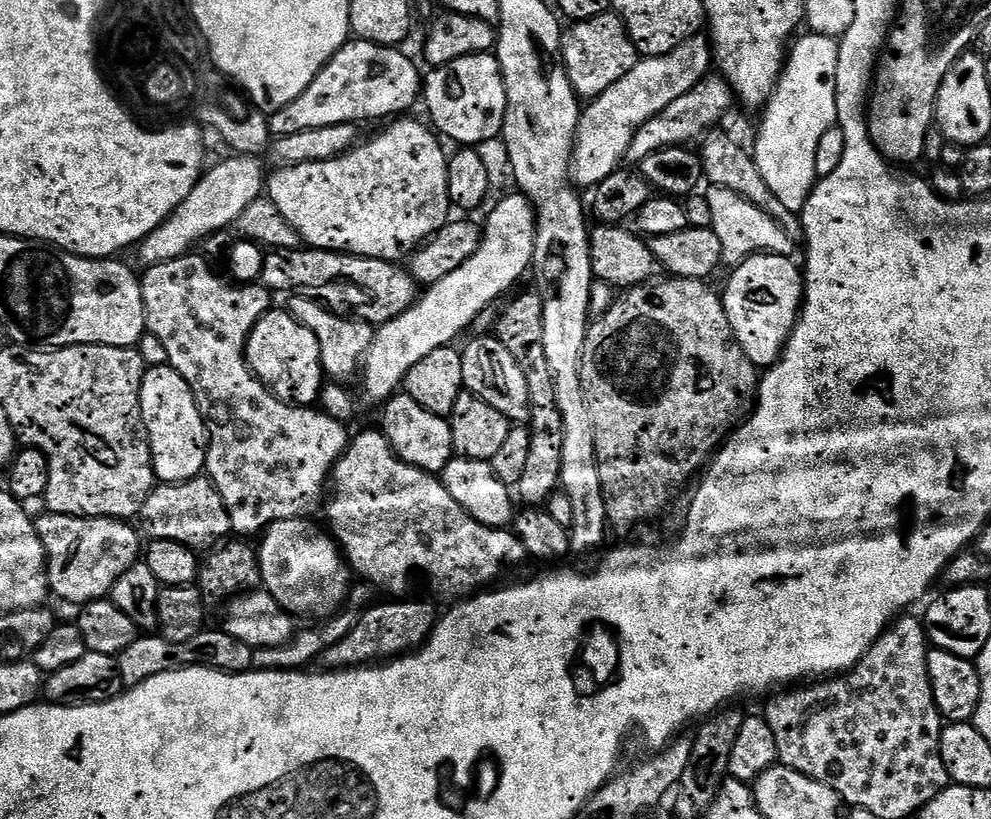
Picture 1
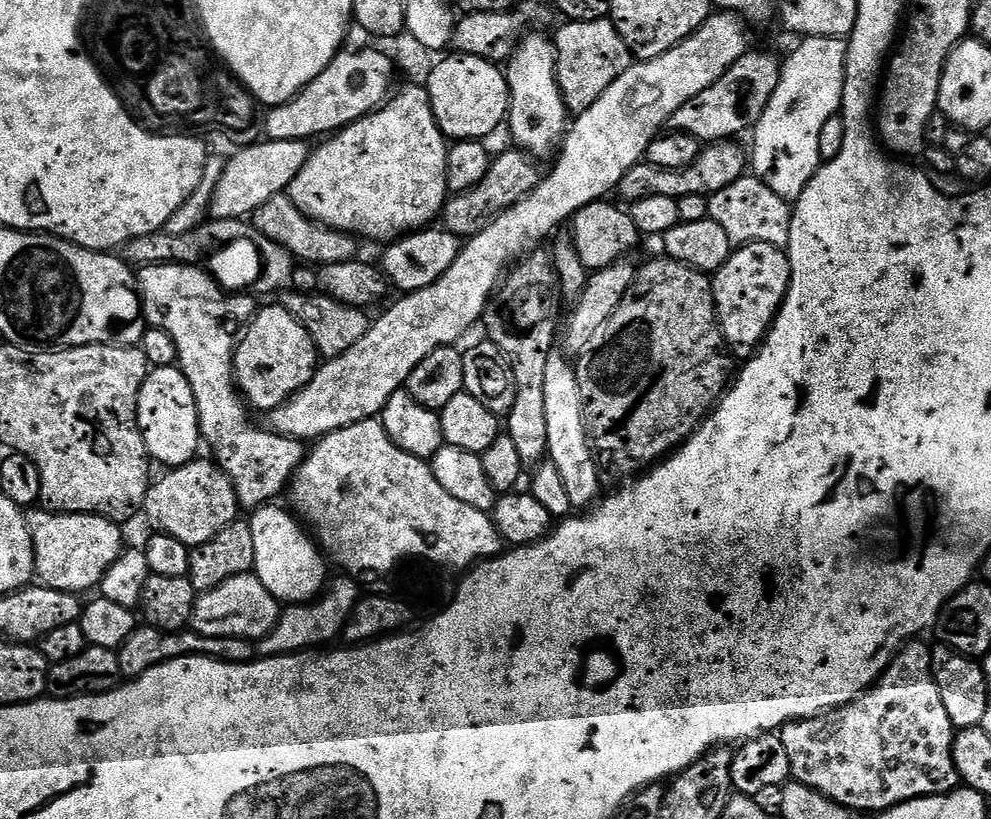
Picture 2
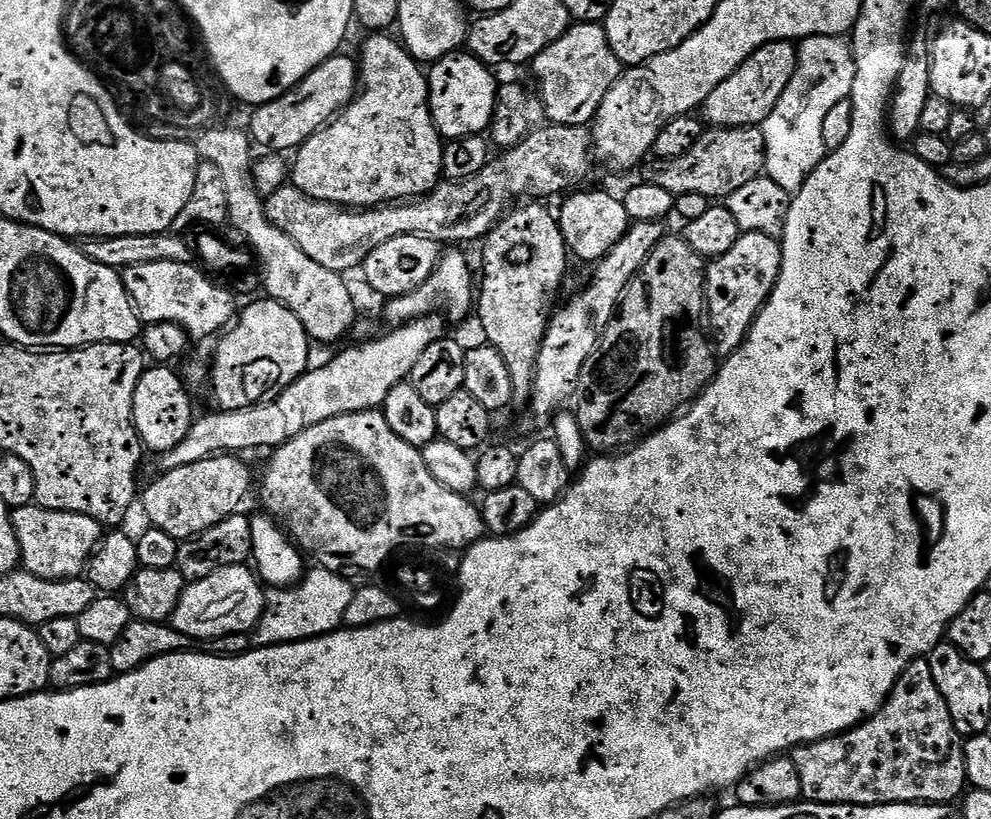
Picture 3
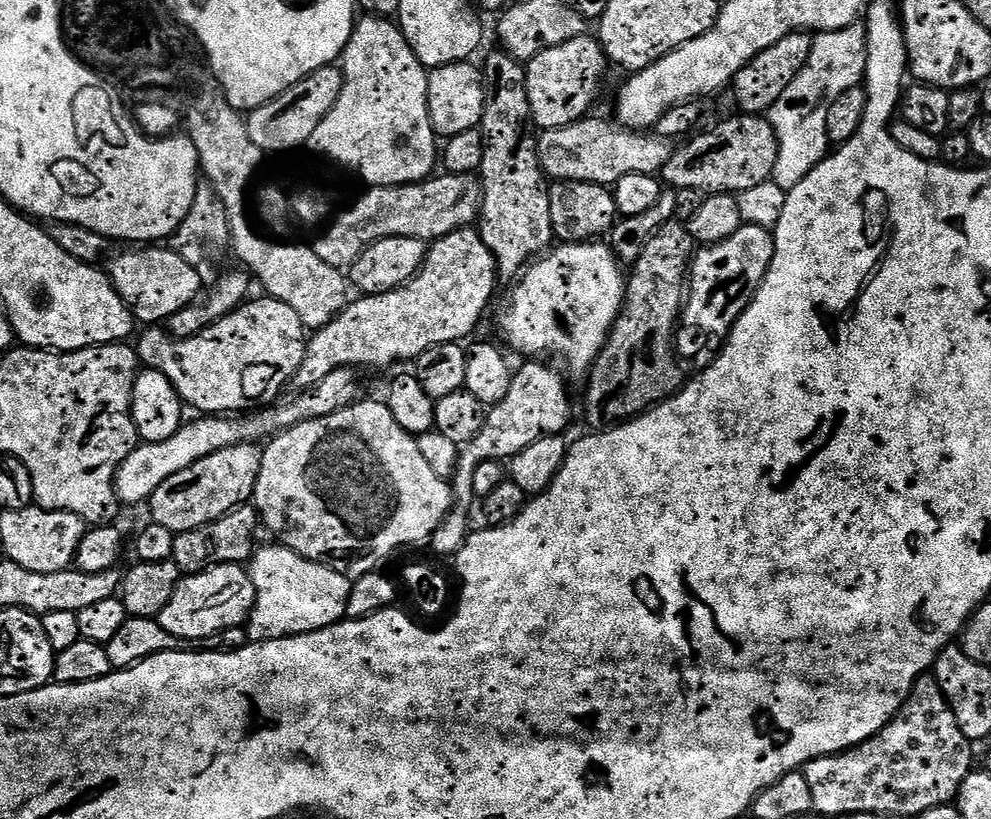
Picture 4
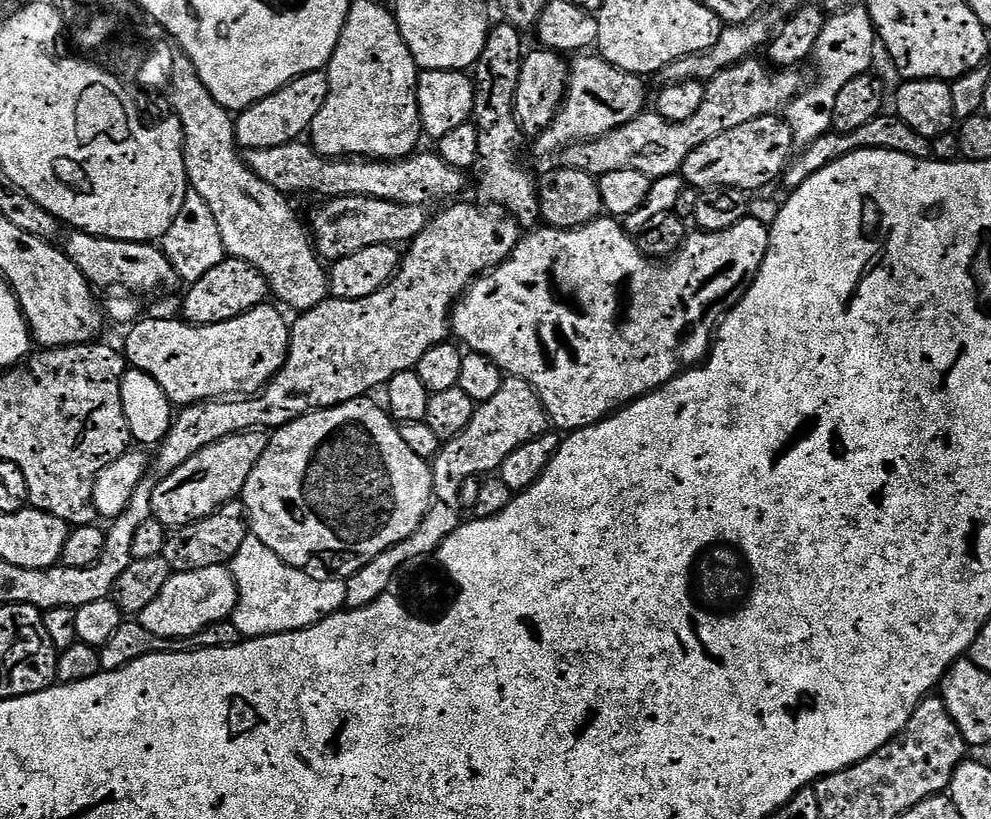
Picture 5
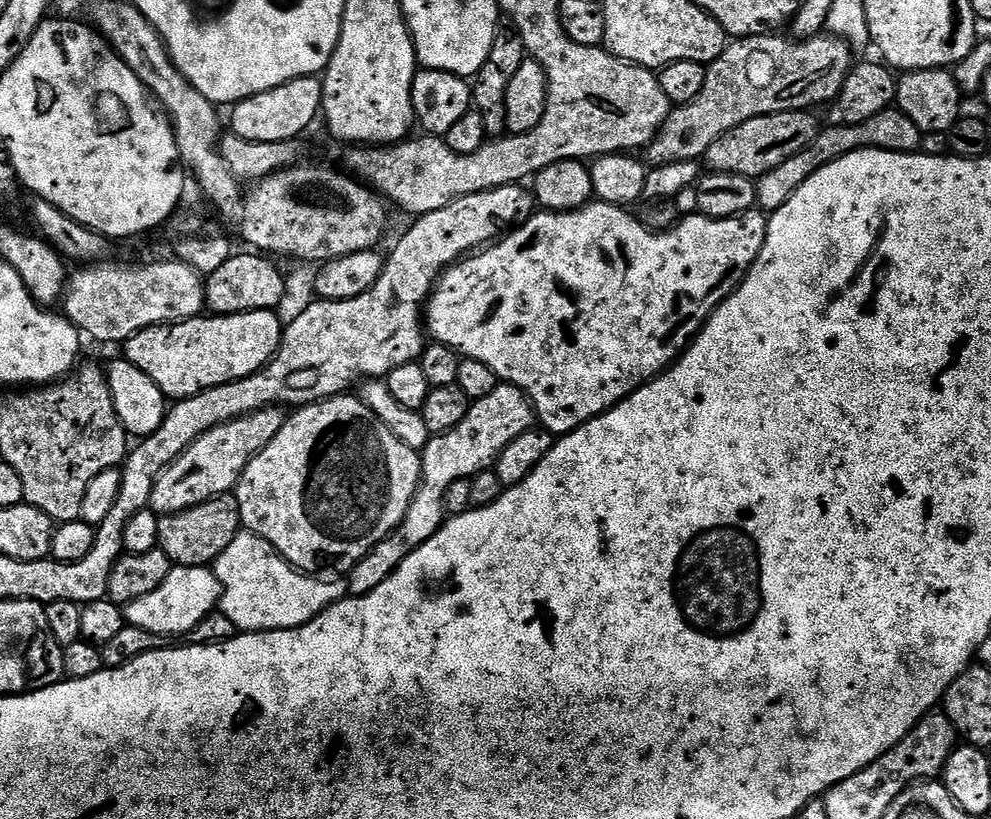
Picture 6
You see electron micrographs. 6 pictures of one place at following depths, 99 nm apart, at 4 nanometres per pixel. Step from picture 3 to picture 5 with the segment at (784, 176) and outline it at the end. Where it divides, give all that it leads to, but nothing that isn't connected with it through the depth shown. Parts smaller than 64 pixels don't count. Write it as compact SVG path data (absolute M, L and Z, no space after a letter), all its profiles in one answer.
M867 7L836 10L825 19L822 34L810 57L811 63L816 63L816 81L809 88L807 85L786 106L786 119L797 145L809 144L814 142L814 138L832 131L834 105L838 94L851 80L858 78L858 74L873 71L872 59L876 56L876 48L878 52L876 27Z

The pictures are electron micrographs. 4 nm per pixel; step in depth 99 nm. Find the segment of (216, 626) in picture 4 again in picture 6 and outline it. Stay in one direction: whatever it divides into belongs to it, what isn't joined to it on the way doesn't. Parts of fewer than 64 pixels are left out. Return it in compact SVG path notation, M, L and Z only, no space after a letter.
M173 567L172 573L168 575L166 582L162 582L162 586L158 586L158 590L123 605L124 618L131 627L141 628L150 634L179 638L183 632L194 630L198 622L217 611L219 602L220 583L211 567Z

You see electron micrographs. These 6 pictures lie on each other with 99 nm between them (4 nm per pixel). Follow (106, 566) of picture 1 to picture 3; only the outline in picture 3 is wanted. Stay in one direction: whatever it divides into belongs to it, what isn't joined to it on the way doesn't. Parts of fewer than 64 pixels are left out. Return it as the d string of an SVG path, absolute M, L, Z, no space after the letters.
M33 502L11 509L14 534L18 538L23 571L47 580L75 580L87 569L92 553L100 546L102 526L94 518L77 512L55 512Z

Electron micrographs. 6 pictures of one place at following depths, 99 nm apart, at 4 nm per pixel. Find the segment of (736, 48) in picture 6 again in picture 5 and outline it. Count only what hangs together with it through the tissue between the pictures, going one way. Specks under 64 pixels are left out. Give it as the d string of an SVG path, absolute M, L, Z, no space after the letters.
M756 59L739 60L707 81L706 102L702 102L702 107L691 118L686 118L686 122L666 122L655 110L645 110L638 118L626 122L626 126L610 130L610 134L571 144L559 153L559 163L597 178L614 174L614 170L642 170L642 174L653 181L677 175L686 158L690 158L690 153L698 150L702 142L710 142L710 138L718 138L718 134L726 134L726 130L734 130L734 126L742 126L742 122L754 122L754 118L779 113L800 95L802 83L796 73L799 71L768 73L769 65L763 59Z

